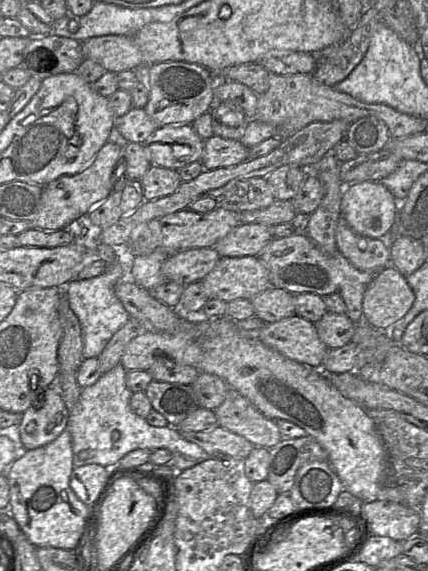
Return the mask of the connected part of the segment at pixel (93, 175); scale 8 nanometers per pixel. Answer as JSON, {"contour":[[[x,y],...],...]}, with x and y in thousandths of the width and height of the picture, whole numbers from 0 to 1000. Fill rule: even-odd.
{"contour":[[[248,249],[217,280],[173,306],[147,306],[100,326],[91,371],[75,391],[77,399],[131,405],[159,398],[173,385],[203,375],[241,354],[264,333],[266,289],[287,271],[287,259]]]}

